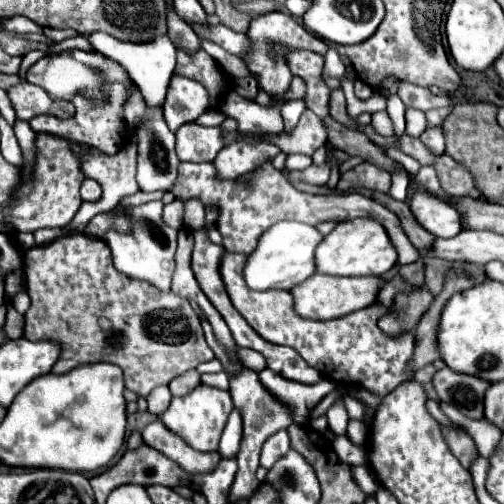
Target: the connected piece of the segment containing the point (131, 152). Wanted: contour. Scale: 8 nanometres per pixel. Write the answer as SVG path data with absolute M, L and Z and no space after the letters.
M127 142L125 146L121 146L121 150L113 156L107 156L107 154L101 154L101 152L93 152L93 154L81 154L81 150L77 148L79 156L83 158L83 172L87 178L93 178L101 184L103 188L103 196L101 200L97 202L83 202L83 206L79 208L79 212L75 214L75 218L65 226L65 232L83 232L87 222L95 216L95 214L101 214L101 212L109 212L113 210L125 196L131 196L139 190L137 182L135 182L135 158L137 158L137 144L135 142Z

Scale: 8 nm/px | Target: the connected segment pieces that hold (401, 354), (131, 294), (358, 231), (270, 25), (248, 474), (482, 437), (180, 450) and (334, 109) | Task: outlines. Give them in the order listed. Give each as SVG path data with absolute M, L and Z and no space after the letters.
M225 252L221 262L221 276L233 306L261 338L269 340L271 344L291 346L309 366L319 370L331 382L361 386L375 396L387 396L399 384L409 380L409 376L413 374L411 360L413 360L415 336L411 332L389 336L383 330L379 330L377 320L389 312L383 304L373 304L369 308L363 308L359 312L335 320L325 322L309 320L295 312L293 296L289 290L265 290L265 292L249 290L243 280L245 262L247 262L245 254Z
M65 234L47 246L29 248L25 284L31 308L25 314L23 336L59 340L63 346L53 374L65 374L81 364L109 362L123 368L127 390L147 396L153 388L215 358L189 300L117 272L109 246L99 238Z
M357 218L341 222L317 248L317 272L331 276L371 276L385 272L371 270L391 270L397 264L397 250L393 248L385 228L373 218Z
M283 12L255 16L249 24L247 38L251 42L251 48L249 48L249 54L241 56L241 58L247 64L249 72L253 76L257 76L261 88L267 94L285 94L287 92L287 88L293 80L293 74L289 72L289 66L287 66L287 52L289 50L311 50L317 54L325 54L329 48L321 38L317 38L315 34L307 32L301 24L297 24L297 20L293 16L283 14Z
M243 368L239 374L231 376L231 396L233 396L233 402L235 402L235 408L241 412L241 418L243 418L243 440L241 440L241 452L237 456L237 464L239 464L239 470L237 470L237 476L235 476L235 482L231 486L231 496L229 496L229 502L233 500L243 500L243 498L249 498L257 488L259 488L259 480L255 478L255 470L259 468L259 454L261 454L261 446L263 442L275 434L277 430L281 428L287 428L293 424L293 410L283 404L281 400L277 400L259 380L257 372L253 370L247 370Z
M441 404L441 410L449 416L449 420L455 426L459 426L461 430L465 430L473 438L479 456L487 458L489 454L493 454L493 446L501 438L501 430L499 428L495 428L493 424L489 424L485 418L483 420L469 420L469 418L465 418L461 412L457 412L449 404Z
M159 420L149 424L141 436L147 446L155 448L157 452L161 452L167 458L171 458L173 462L177 462L187 474L209 474L217 468L217 464L221 460L219 452L201 454L201 452L193 450L187 442L179 440L173 432L165 430L165 426Z
M341 88L331 90L329 114L331 114L337 122L341 122L341 124L345 124L345 126L349 126L349 128L355 128L355 120L351 120L351 118L347 116L347 110L345 110L345 96L343 96L343 90L341 90Z

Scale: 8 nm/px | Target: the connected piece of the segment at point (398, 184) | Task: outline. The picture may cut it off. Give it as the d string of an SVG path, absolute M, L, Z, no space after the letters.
M397 168L391 172L391 190L389 194L395 200L405 200L407 198L407 186L409 186L409 174L403 168Z

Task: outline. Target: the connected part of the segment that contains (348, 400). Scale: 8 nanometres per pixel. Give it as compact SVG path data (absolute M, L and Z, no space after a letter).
M347 396L344 400L346 410L350 419L358 419L365 421L366 424L371 426L372 419L368 419L365 414L365 406L360 400L352 396Z

